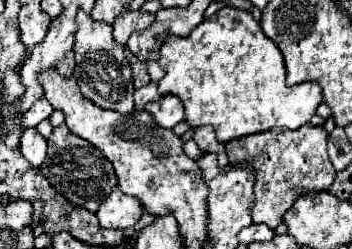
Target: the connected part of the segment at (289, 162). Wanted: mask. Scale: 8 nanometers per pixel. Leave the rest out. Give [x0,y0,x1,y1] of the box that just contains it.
[226,125,336,229]

